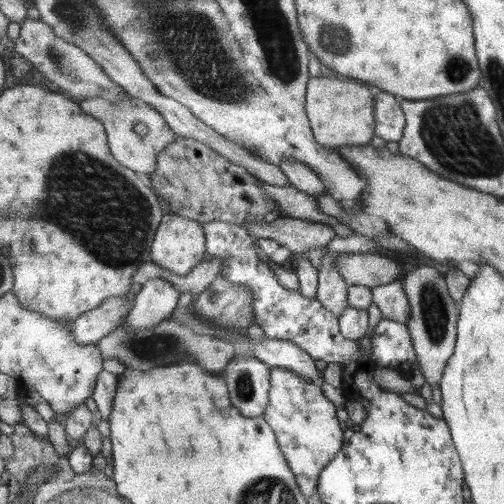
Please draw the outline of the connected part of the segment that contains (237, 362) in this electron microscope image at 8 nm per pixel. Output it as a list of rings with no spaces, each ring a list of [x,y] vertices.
[[[233,357],[221,372],[229,400],[243,416],[262,416],[267,406],[269,374],[269,367],[255,357]]]

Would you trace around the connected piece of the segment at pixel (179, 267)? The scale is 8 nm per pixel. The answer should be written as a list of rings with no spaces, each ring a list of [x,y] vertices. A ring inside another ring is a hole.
[[[171,212],[164,214],[152,244],[152,261],[187,276],[205,256],[203,233],[201,224],[196,220]]]

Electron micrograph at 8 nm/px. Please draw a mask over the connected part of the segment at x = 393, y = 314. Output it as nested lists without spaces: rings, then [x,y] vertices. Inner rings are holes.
[[[397,281],[389,285],[379,285],[370,288],[371,302],[380,310],[383,318],[400,322],[406,326],[409,316],[407,297],[402,284]]]

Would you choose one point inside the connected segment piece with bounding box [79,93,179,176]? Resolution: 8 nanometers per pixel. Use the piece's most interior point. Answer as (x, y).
(140, 153)

